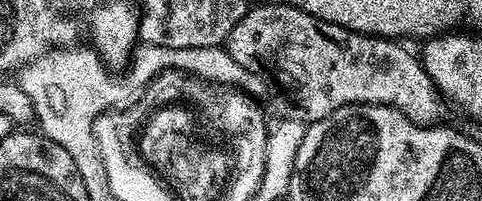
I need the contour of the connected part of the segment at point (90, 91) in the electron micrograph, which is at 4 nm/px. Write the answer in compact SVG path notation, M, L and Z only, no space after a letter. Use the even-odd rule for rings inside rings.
M141 43L139 47L135 49L132 53L131 61L127 68L123 69L122 74L117 74L115 71L109 69L108 65L101 60L99 54L96 52L95 48L91 46L85 46L85 48L76 48L77 46L61 46L52 49L50 52L43 52L38 58L34 58L29 64L25 64L23 68L19 69L18 72L18 83L22 86L22 90L26 90L26 94L32 102L32 107L37 113L41 112L40 125L38 125L39 131L45 136L49 136L54 142L58 142L58 146L62 146L66 150L66 154L77 158L83 158L83 156L92 156L92 158L99 157L100 147L96 141L96 120L106 111L119 109L121 106L127 106L137 99L136 96L145 87L146 89L151 85L152 80L160 72L165 70L179 70L182 72L189 73L196 77L198 80L205 82L212 82L212 79L217 76L224 84L232 84L228 86L235 86L241 92L247 92L249 96L253 98L260 98L267 88L270 88L269 81L265 77L259 76L258 74L250 74L250 70L246 70L246 66L238 66L238 62L234 62L234 58L230 58L227 47L221 46L215 48L214 46L194 46L193 48L167 48L166 46L154 46L153 44Z

